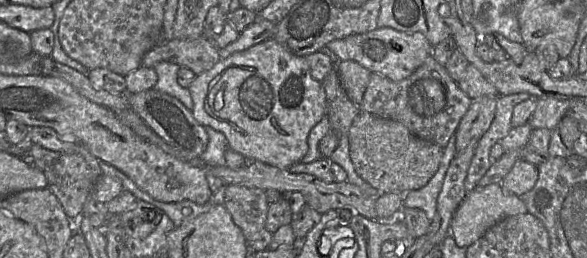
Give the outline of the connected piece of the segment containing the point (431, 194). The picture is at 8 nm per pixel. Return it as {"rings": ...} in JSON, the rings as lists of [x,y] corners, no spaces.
{"rings":[[[452,136],[447,146],[443,149],[441,163],[435,175],[426,186],[417,190],[409,191],[405,194],[403,208],[421,209],[432,221],[437,214],[437,200],[442,190],[446,172],[456,155],[455,137]]]}

